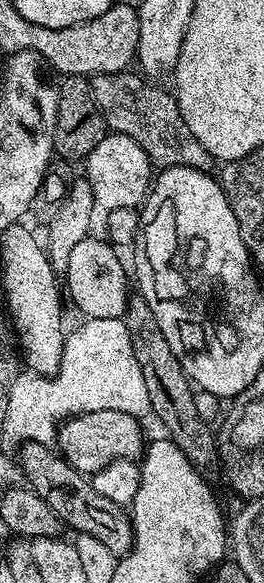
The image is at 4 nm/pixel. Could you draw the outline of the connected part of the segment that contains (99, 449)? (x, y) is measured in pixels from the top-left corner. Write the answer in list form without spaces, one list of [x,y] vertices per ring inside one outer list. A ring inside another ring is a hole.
[[[91,411],[67,417],[60,422],[55,438],[60,456],[79,472],[92,475],[116,461],[132,461],[142,456],[147,436],[141,430],[142,422],[127,411]]]

